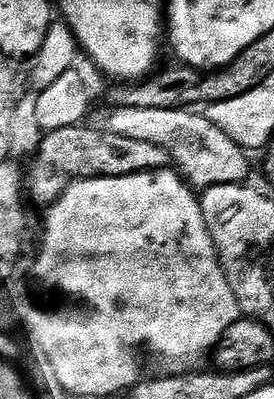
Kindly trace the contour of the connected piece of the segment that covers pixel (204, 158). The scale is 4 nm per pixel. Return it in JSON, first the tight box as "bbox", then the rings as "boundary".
{"bbox":[91,107,249,190],"boundary":[[[112,107],[99,110],[91,117],[91,125],[99,132],[121,135],[124,138],[141,139],[142,142],[151,142],[156,146],[162,146],[166,150],[169,161],[174,165],[175,171],[184,177],[185,181],[193,189],[203,190],[222,186],[223,184],[243,184],[248,176],[249,153],[220,127],[215,126],[206,114],[196,113],[199,111],[185,108],[155,108],[146,107]]]}

